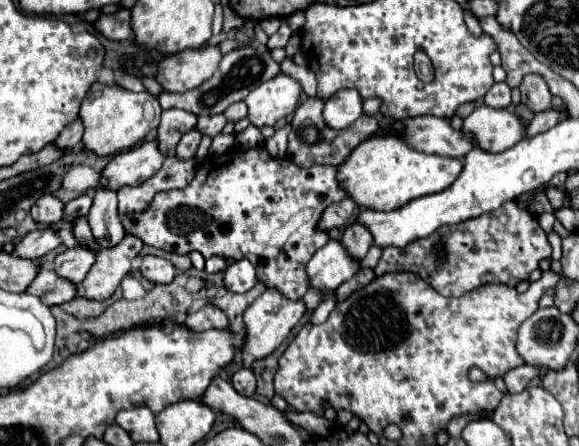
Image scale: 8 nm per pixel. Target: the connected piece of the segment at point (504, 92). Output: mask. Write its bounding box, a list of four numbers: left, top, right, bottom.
[484,82,510,108]

